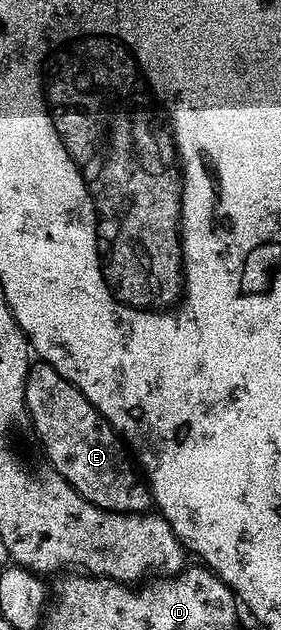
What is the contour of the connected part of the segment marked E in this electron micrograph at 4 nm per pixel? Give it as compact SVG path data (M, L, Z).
M42 361L32 362L27 368L25 401L30 426L32 428L35 426L35 431L39 434L39 443L43 446L48 461L51 462L48 464L68 485L77 489L77 493L81 493L85 501L122 515L141 515L152 510L151 489L147 486L146 478L141 477L123 440L111 428L105 416L100 415L99 410L68 379L61 377L57 369Z

